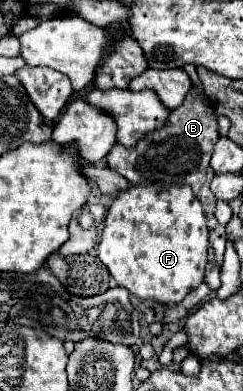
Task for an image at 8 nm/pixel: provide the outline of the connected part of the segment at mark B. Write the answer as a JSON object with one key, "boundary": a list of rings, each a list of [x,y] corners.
{"boundary":[[[190,89],[184,103],[172,109],[164,129],[158,129],[156,133],[148,133],[146,137],[142,137],[142,141],[138,141],[134,149],[126,149],[124,145],[116,143],[112,151],[106,155],[106,163],[112,171],[126,177],[132,185],[150,185],[150,183],[162,187],[188,185],[202,201],[204,209],[208,209],[208,217],[214,217],[212,209],[216,205],[216,199],[210,193],[210,181],[214,173],[208,161],[218,139],[220,139],[218,123],[212,107],[202,95],[196,93],[196,89]]]}

